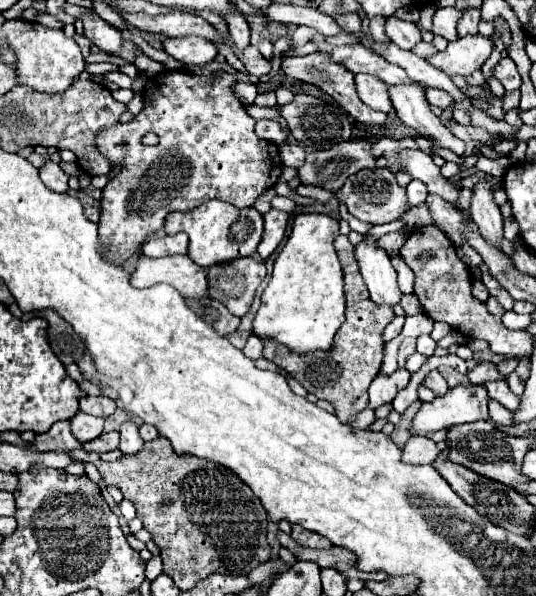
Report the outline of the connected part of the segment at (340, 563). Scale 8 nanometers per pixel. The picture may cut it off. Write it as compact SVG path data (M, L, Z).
M280 532L278 534L278 540L284 548L288 548L298 560L310 560L310 562L316 562L318 566L322 568L336 568L338 572L342 572L344 576L348 578L362 578L362 580L386 580L388 574L384 572L362 572L356 568L356 556L346 550L346 548L330 548L330 550L312 550L312 548L306 548L306 546L300 546L292 540L292 536Z

